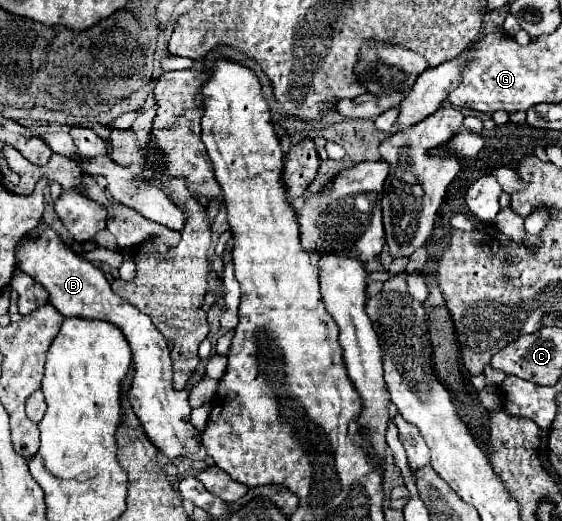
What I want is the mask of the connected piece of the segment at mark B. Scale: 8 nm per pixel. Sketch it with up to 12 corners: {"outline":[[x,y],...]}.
{"outline":[[50,226],[18,264],[62,316],[122,330],[128,400],[168,460],[196,454],[188,384],[172,386],[166,338]]}

